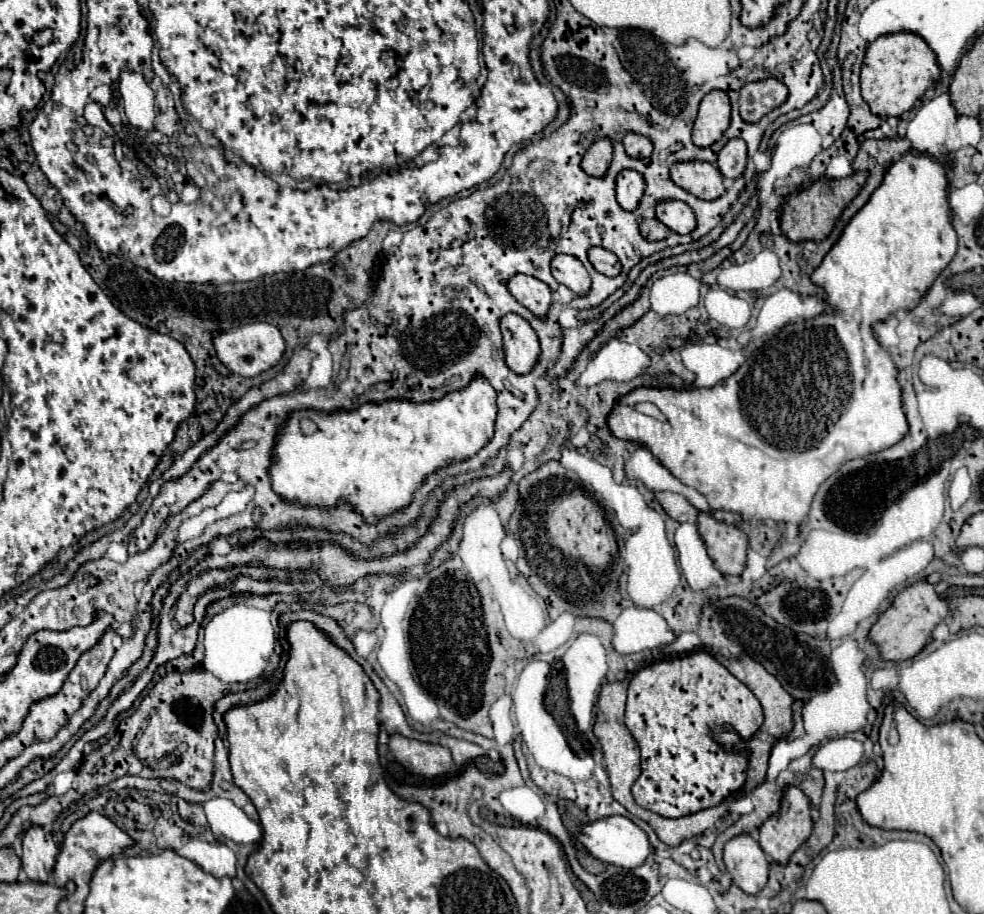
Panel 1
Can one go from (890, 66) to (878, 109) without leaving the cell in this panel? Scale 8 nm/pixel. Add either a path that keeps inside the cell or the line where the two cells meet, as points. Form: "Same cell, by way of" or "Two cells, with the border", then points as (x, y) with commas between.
Same cell, by way of (887, 88)

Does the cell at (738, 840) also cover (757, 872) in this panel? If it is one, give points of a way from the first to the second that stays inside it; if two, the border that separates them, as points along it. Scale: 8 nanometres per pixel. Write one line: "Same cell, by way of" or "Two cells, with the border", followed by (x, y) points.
Same cell, by way of (756, 872)

